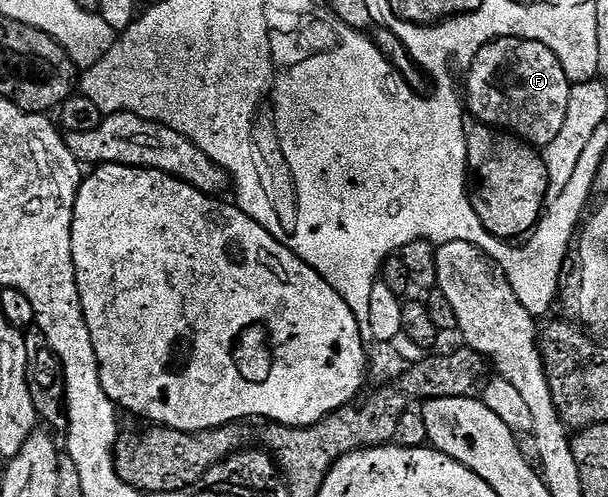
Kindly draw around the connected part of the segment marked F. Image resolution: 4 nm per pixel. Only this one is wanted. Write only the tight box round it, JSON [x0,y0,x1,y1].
[463,36,571,150]

